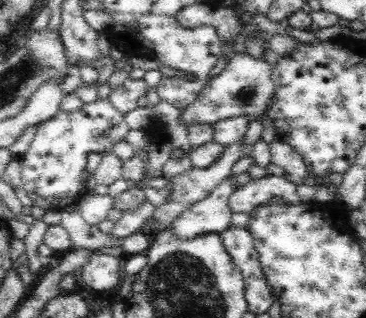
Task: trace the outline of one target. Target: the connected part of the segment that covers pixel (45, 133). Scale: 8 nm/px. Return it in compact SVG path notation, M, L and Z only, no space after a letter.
M86 97L81 111L69 114L60 111L55 117L37 125L29 148L19 158L21 164L20 185L27 191L32 205L46 211L61 211L64 207L77 204L83 195L80 191L81 173L86 169L90 153L109 153L117 141L129 130L108 98Z

